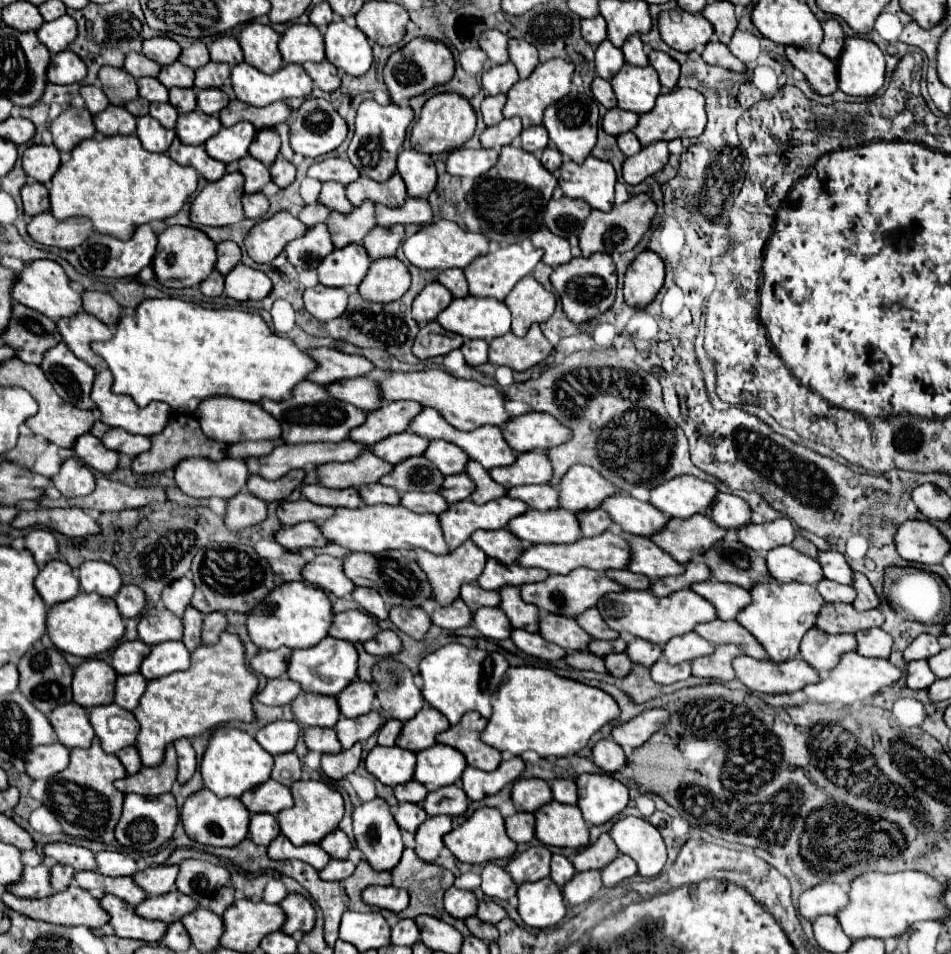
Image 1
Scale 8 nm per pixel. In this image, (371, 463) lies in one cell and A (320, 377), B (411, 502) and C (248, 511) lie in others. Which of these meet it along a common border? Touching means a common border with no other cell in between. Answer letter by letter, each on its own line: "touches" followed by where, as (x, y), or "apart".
A: apart
B: apart
C: apart

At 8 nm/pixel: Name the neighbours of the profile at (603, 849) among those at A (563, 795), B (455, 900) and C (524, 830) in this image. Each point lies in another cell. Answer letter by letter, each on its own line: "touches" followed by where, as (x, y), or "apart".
A: apart
B: apart
C: apart

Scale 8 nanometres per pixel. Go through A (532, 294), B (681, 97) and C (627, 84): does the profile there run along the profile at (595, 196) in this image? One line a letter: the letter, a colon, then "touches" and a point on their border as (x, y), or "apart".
A: apart
B: apart
C: apart

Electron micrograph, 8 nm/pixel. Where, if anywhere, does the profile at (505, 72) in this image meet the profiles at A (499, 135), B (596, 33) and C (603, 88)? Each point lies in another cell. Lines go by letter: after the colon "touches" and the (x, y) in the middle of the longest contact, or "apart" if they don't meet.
A: apart
B: apart
C: apart

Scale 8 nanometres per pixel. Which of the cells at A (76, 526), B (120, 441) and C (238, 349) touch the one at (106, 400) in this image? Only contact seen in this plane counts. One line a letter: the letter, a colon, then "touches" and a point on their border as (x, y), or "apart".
A: apart
B: touches (129, 431)
C: touches (131, 396)

